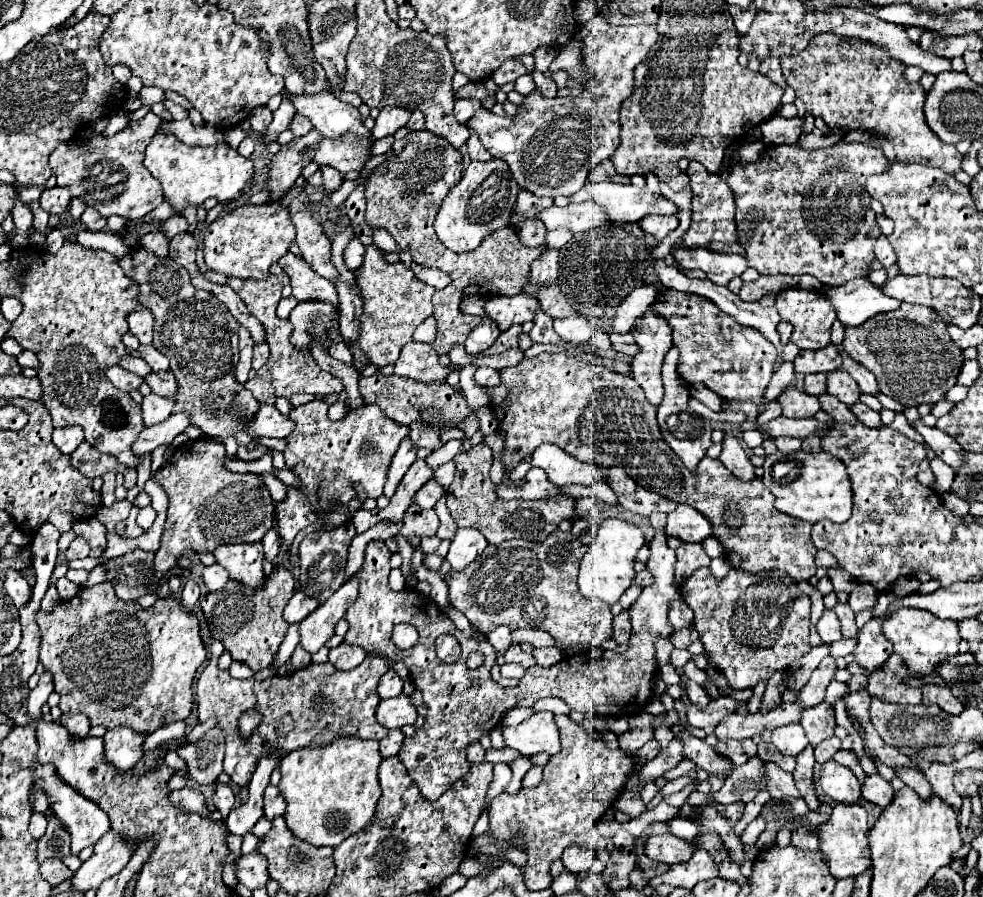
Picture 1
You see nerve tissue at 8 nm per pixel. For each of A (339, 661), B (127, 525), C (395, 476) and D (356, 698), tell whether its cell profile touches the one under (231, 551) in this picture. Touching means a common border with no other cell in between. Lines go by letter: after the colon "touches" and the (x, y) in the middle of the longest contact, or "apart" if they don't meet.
A: apart
B: apart
C: apart
D: apart

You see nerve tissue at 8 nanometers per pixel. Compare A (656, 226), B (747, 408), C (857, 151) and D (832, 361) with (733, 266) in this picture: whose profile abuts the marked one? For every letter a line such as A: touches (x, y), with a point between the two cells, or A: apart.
A: apart
B: apart
C: touches (748, 260)
D: apart

